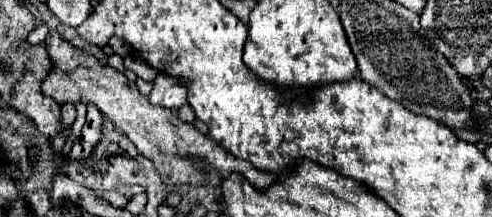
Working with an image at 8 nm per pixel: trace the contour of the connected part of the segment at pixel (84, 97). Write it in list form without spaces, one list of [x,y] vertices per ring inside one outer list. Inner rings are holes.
[[[49,32],[43,44],[51,60],[51,70],[47,78],[43,80],[43,94],[55,98],[59,104],[65,104],[65,102],[95,104],[137,146],[137,150],[155,164],[163,182],[167,184],[209,182],[211,186],[219,186],[221,178],[229,176],[231,172],[241,172],[251,184],[259,188],[265,188],[269,186],[269,182],[273,182],[273,176],[269,172],[259,172],[255,166],[251,166],[251,162],[245,162],[235,158],[233,154],[227,154],[227,150],[217,146],[211,138],[197,132],[193,124],[181,122],[171,110],[153,106],[145,96],[141,96],[135,82],[129,82],[123,72],[107,64],[101,64],[87,50],[81,50],[73,46],[71,42],[63,40],[57,32]],[[185,156],[203,156],[207,174],[201,176],[197,172],[197,166],[187,162]]]

